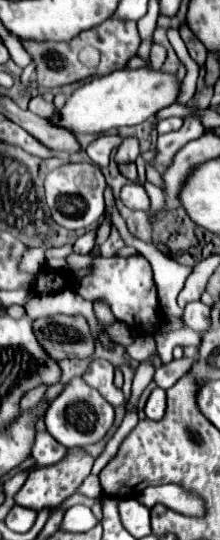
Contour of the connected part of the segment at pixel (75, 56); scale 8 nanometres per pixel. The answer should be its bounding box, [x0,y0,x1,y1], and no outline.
[22,19,140,87]

